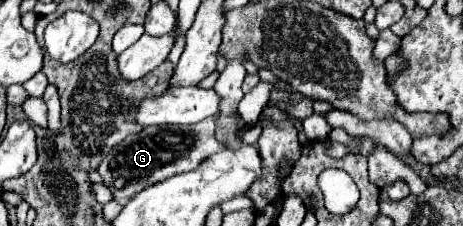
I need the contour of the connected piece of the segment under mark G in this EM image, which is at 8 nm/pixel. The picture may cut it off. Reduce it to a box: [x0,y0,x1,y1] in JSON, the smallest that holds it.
[99,116,225,204]

